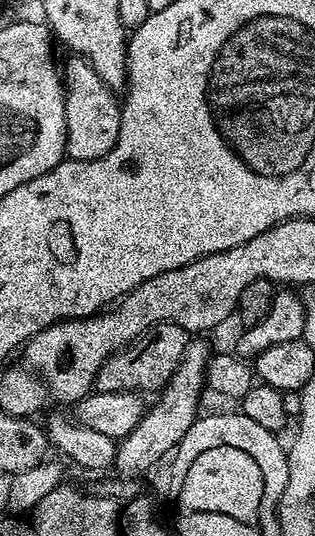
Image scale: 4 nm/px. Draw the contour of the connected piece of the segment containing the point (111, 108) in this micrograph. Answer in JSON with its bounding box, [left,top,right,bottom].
[63,57,121,161]

